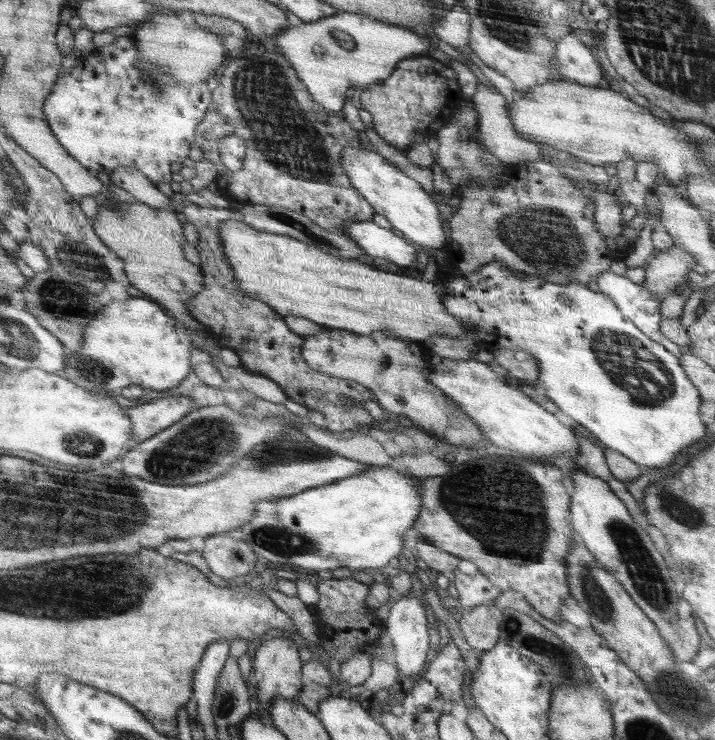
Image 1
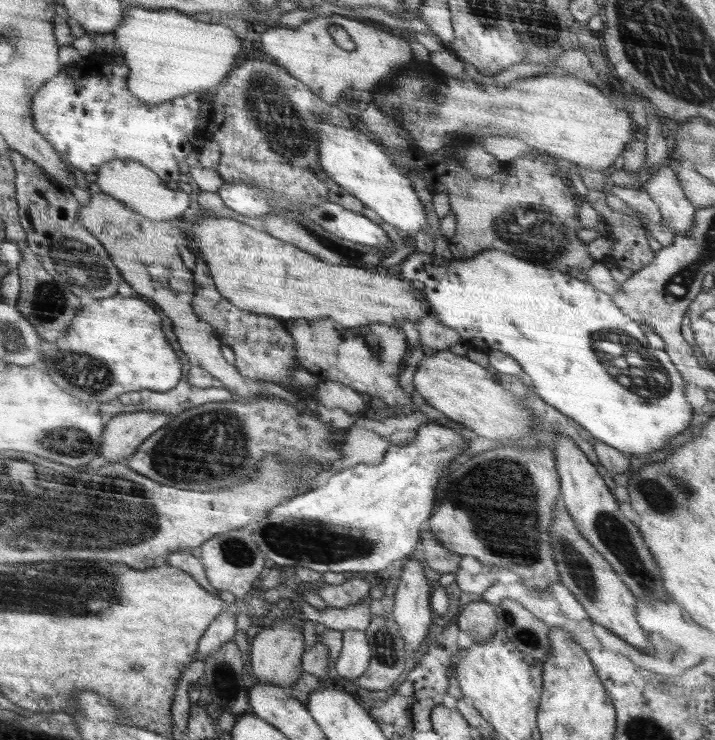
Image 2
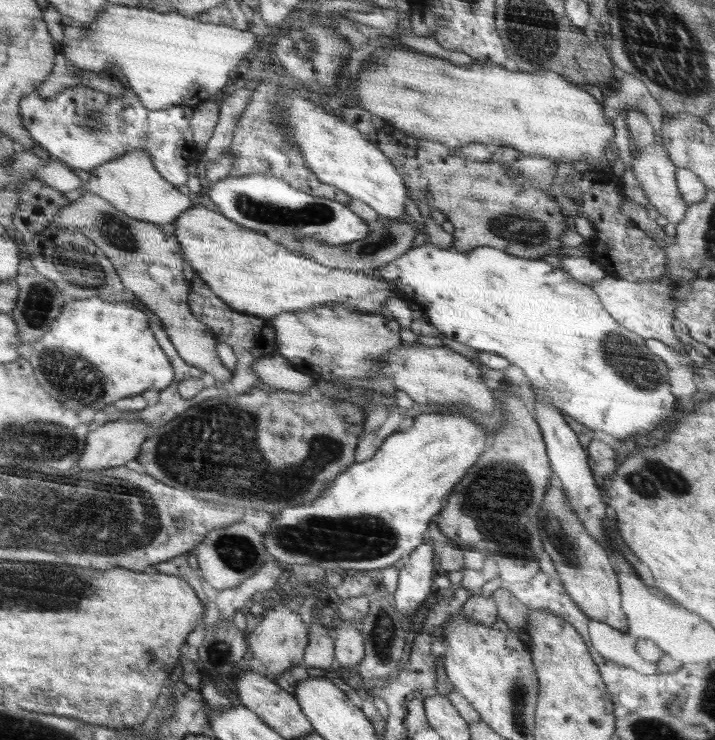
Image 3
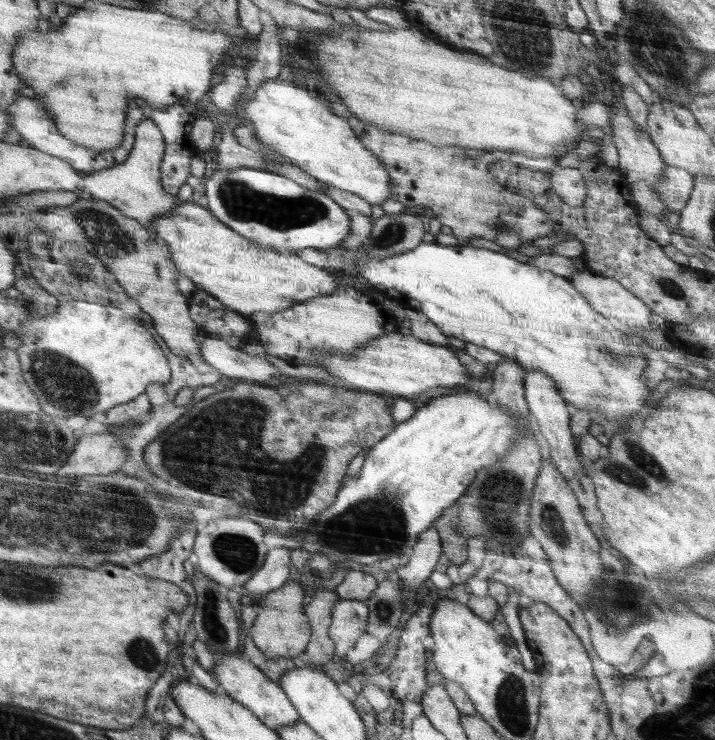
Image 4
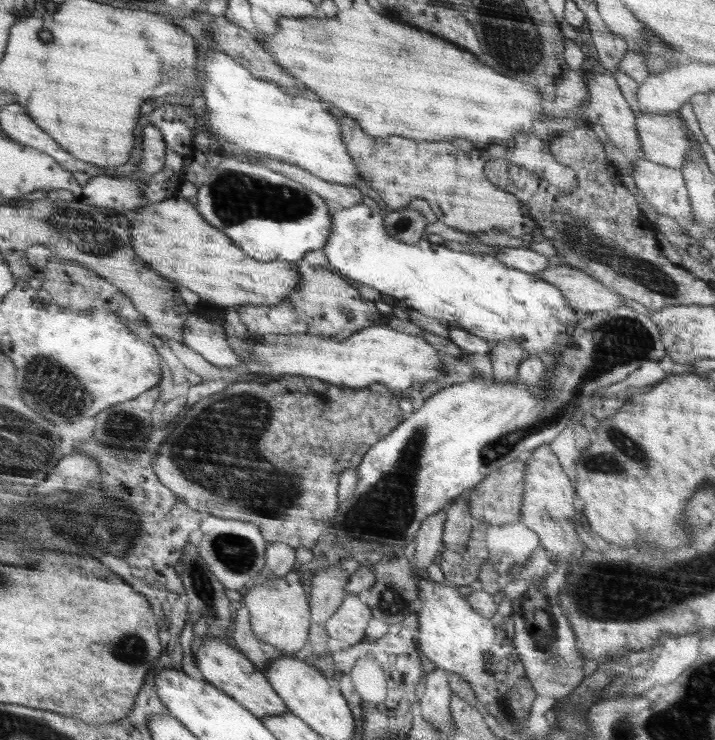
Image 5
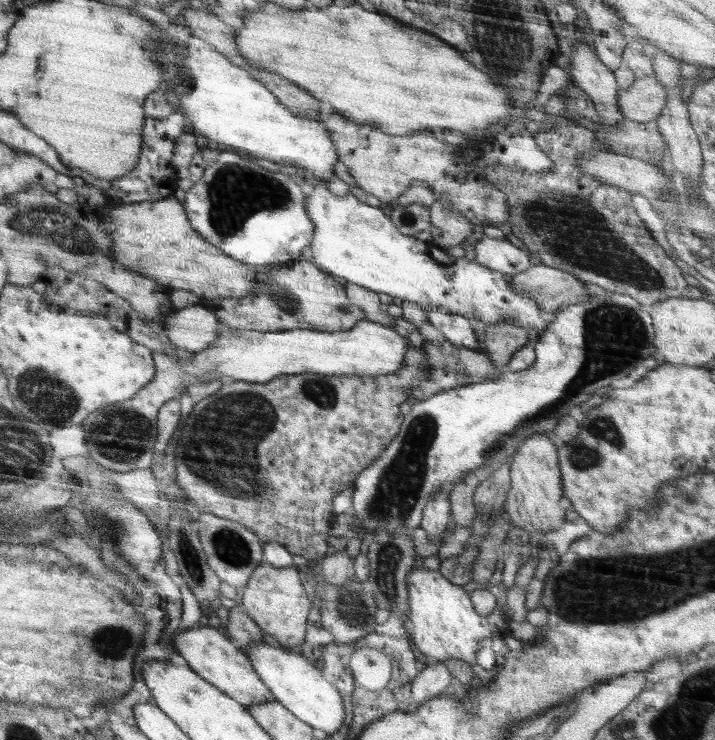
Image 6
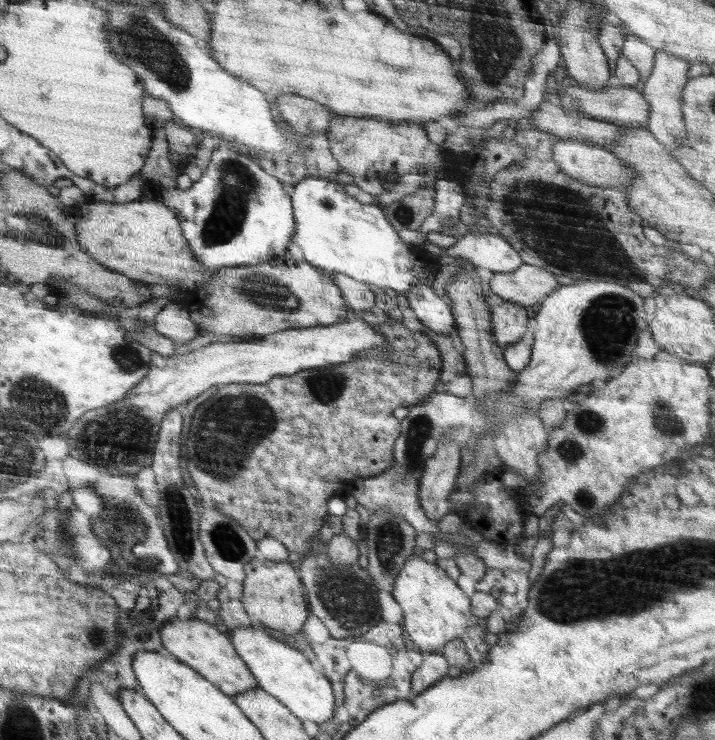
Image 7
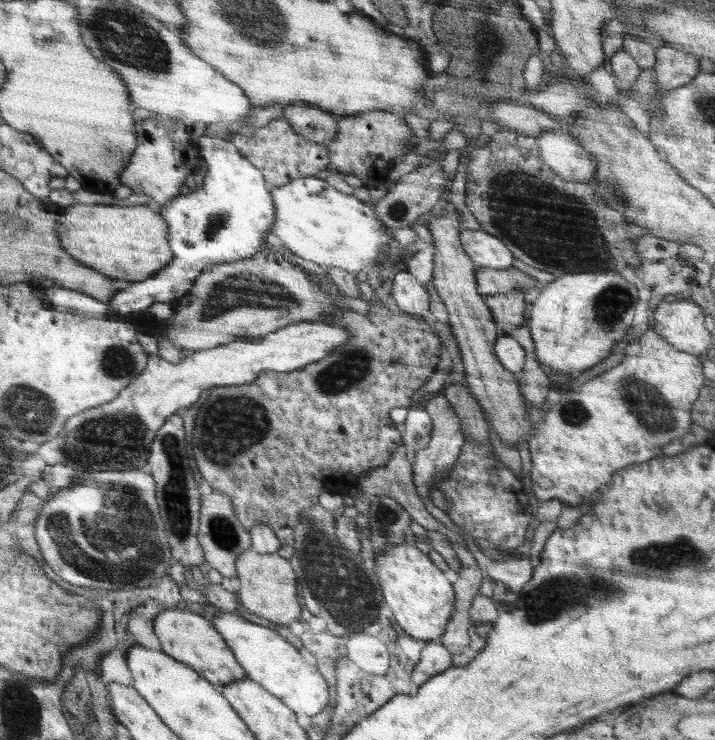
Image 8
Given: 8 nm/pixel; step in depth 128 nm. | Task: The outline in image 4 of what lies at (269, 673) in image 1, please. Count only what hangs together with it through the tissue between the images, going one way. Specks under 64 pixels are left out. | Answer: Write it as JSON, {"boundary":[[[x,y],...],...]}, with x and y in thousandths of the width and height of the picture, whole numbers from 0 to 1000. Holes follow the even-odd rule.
{"boundary":[[[401,785],[393,795],[375,799],[358,807],[355,818],[359,820],[359,831],[348,849],[348,858],[354,869],[379,891],[400,886],[417,886],[428,878],[428,870],[434,862],[434,846],[431,835],[425,832],[422,822],[425,800],[411,785]]]}

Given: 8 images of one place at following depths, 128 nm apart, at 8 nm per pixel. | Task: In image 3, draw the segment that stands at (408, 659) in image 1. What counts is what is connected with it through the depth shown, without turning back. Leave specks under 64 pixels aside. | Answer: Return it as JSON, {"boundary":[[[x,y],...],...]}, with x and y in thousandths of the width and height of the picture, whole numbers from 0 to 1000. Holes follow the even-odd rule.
{"boundary":[[[593,734],[571,749],[571,754],[558,764],[559,780],[555,796],[548,801],[547,814],[564,832],[573,832],[606,803],[607,762],[606,738]]]}

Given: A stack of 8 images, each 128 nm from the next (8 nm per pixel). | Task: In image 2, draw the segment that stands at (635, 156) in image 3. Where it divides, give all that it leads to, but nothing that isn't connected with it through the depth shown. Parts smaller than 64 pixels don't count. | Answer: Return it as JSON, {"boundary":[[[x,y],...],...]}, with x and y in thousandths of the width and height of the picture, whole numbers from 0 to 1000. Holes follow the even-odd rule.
{"boundary":[[[929,224],[899,238],[899,257],[922,278],[929,301],[955,318],[971,305],[976,281],[961,268],[948,235]]]}

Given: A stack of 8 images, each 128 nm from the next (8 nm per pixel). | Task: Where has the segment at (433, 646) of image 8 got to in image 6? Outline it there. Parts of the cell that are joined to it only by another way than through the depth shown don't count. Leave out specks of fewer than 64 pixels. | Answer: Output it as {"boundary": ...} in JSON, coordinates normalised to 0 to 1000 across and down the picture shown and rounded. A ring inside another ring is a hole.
{"boundary":[[[601,892],[576,920],[572,961],[579,962],[603,943],[627,939],[624,930],[632,915],[621,895]]]}

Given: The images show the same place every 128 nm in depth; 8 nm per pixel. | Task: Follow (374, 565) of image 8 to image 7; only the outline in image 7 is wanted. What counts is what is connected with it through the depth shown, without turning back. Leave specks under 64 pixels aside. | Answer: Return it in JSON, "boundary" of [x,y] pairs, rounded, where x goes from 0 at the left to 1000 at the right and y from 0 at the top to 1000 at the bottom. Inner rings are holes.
{"boundary":[[[576,749],[557,773],[557,781],[547,797],[551,811],[564,824],[562,843],[571,854],[579,873],[590,881],[617,881],[625,868],[642,862],[649,866],[663,901],[681,893],[681,881],[688,876],[677,869],[683,855],[677,835],[659,828],[659,808],[629,782],[621,770],[607,761],[599,761],[593,753]]]}

